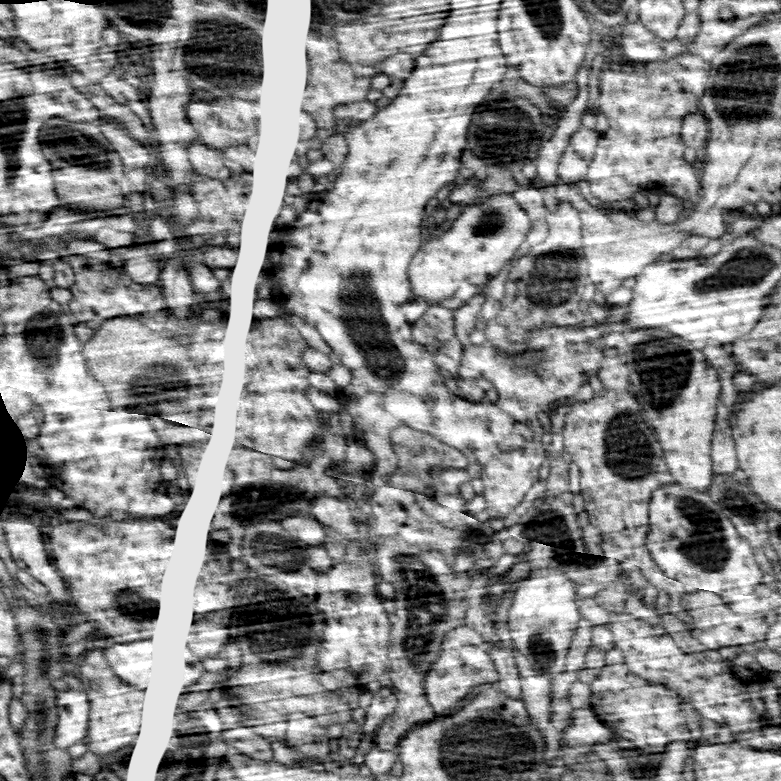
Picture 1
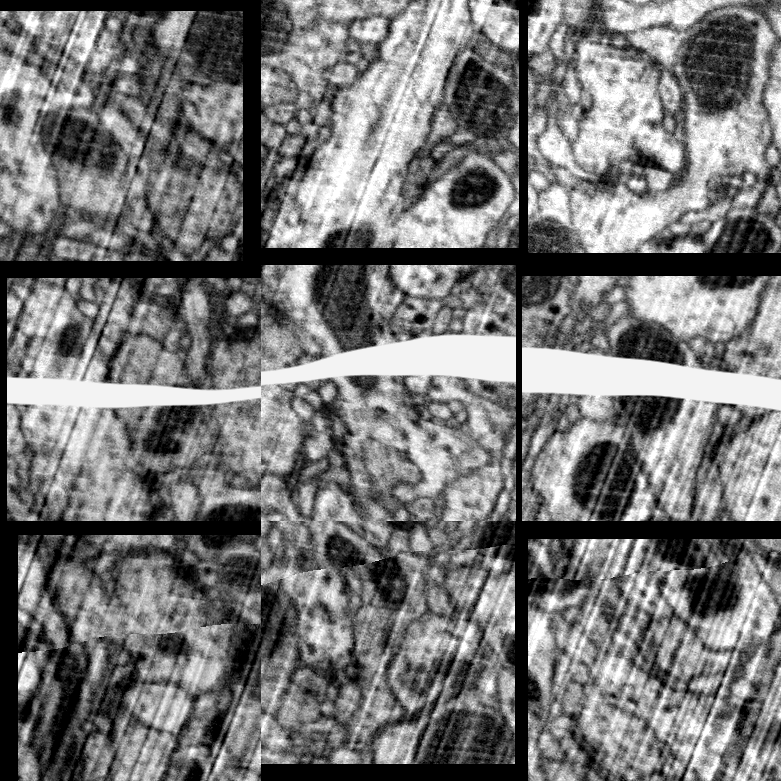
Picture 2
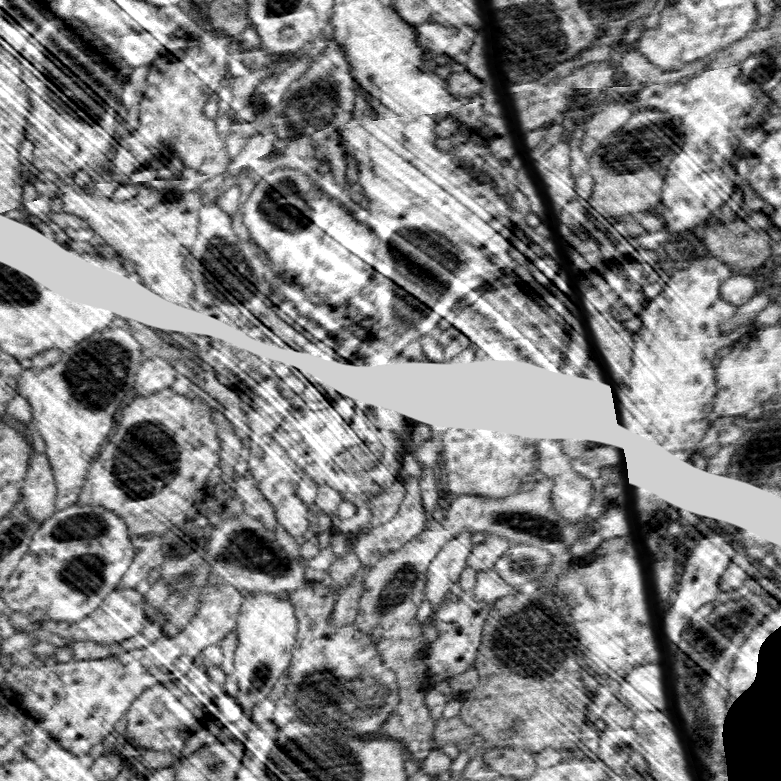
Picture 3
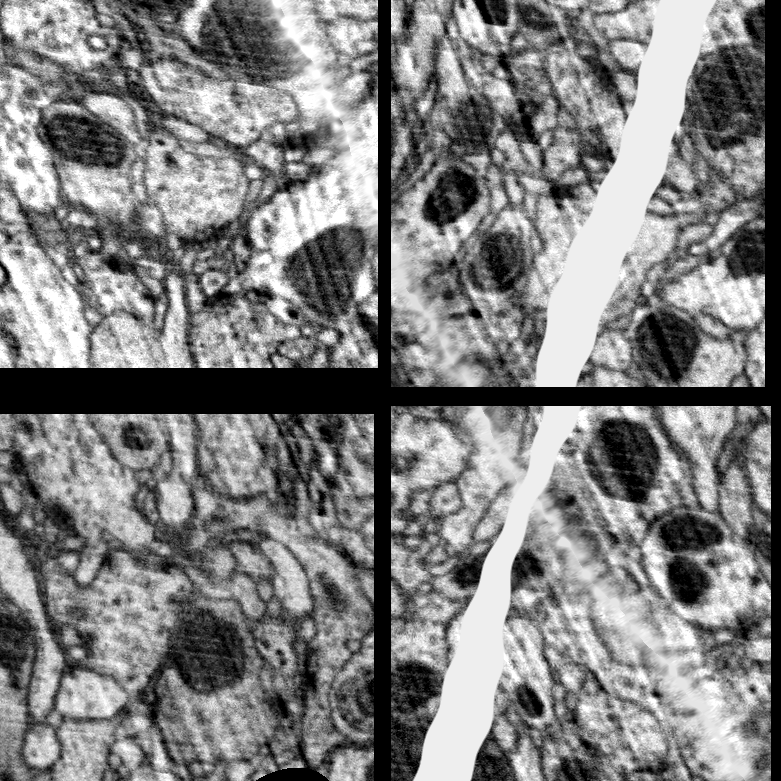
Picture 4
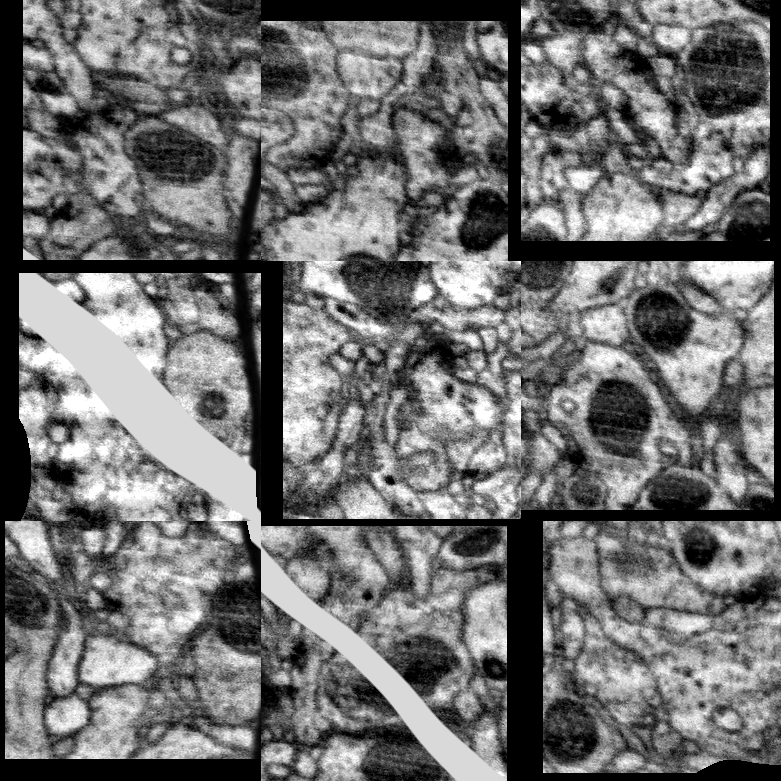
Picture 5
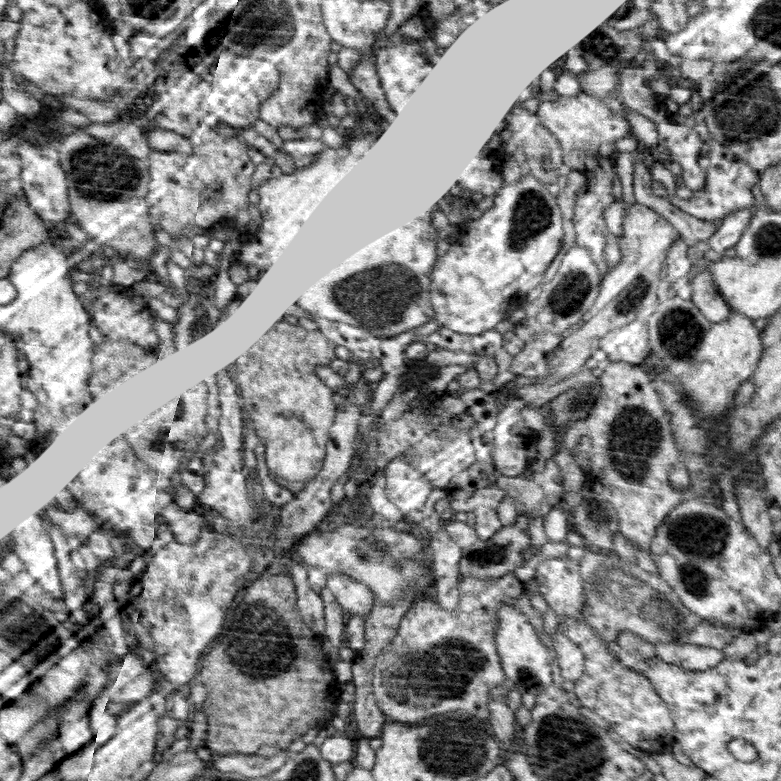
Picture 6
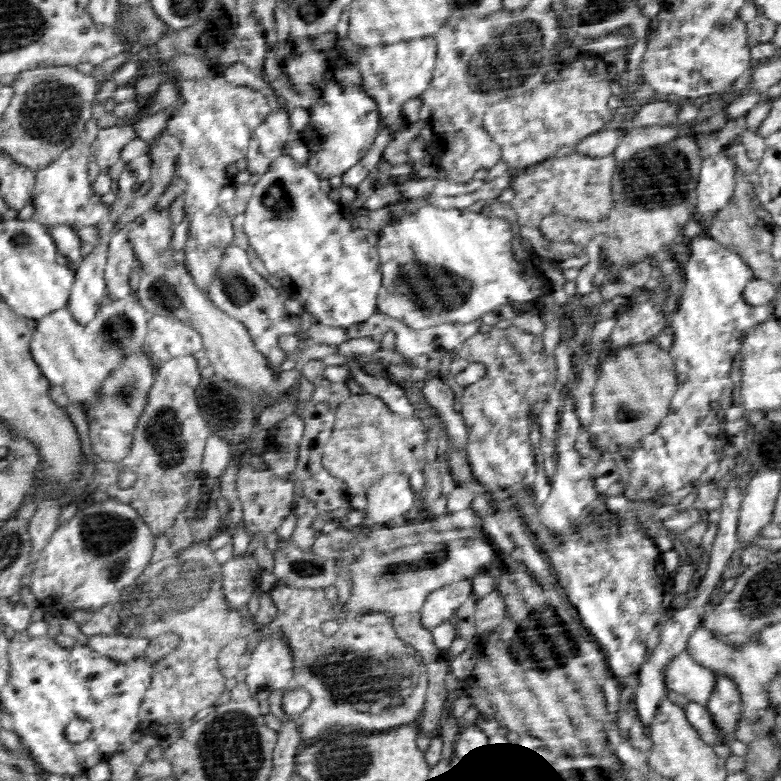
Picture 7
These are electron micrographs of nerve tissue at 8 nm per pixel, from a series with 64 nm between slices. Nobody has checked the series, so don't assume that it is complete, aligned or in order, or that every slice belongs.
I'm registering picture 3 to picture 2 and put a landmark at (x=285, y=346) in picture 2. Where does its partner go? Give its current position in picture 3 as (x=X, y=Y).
(x=479, y=314)

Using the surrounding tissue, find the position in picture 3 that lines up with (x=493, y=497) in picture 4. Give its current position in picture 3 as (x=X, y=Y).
(x=264, y=487)

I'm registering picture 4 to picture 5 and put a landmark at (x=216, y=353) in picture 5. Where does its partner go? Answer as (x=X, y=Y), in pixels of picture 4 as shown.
(x=132, y=337)

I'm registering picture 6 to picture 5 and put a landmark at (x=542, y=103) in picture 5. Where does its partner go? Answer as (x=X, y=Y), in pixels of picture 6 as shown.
(x=578, y=140)

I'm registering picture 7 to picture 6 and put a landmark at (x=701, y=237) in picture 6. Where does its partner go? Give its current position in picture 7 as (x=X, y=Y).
(x=92, y=243)

